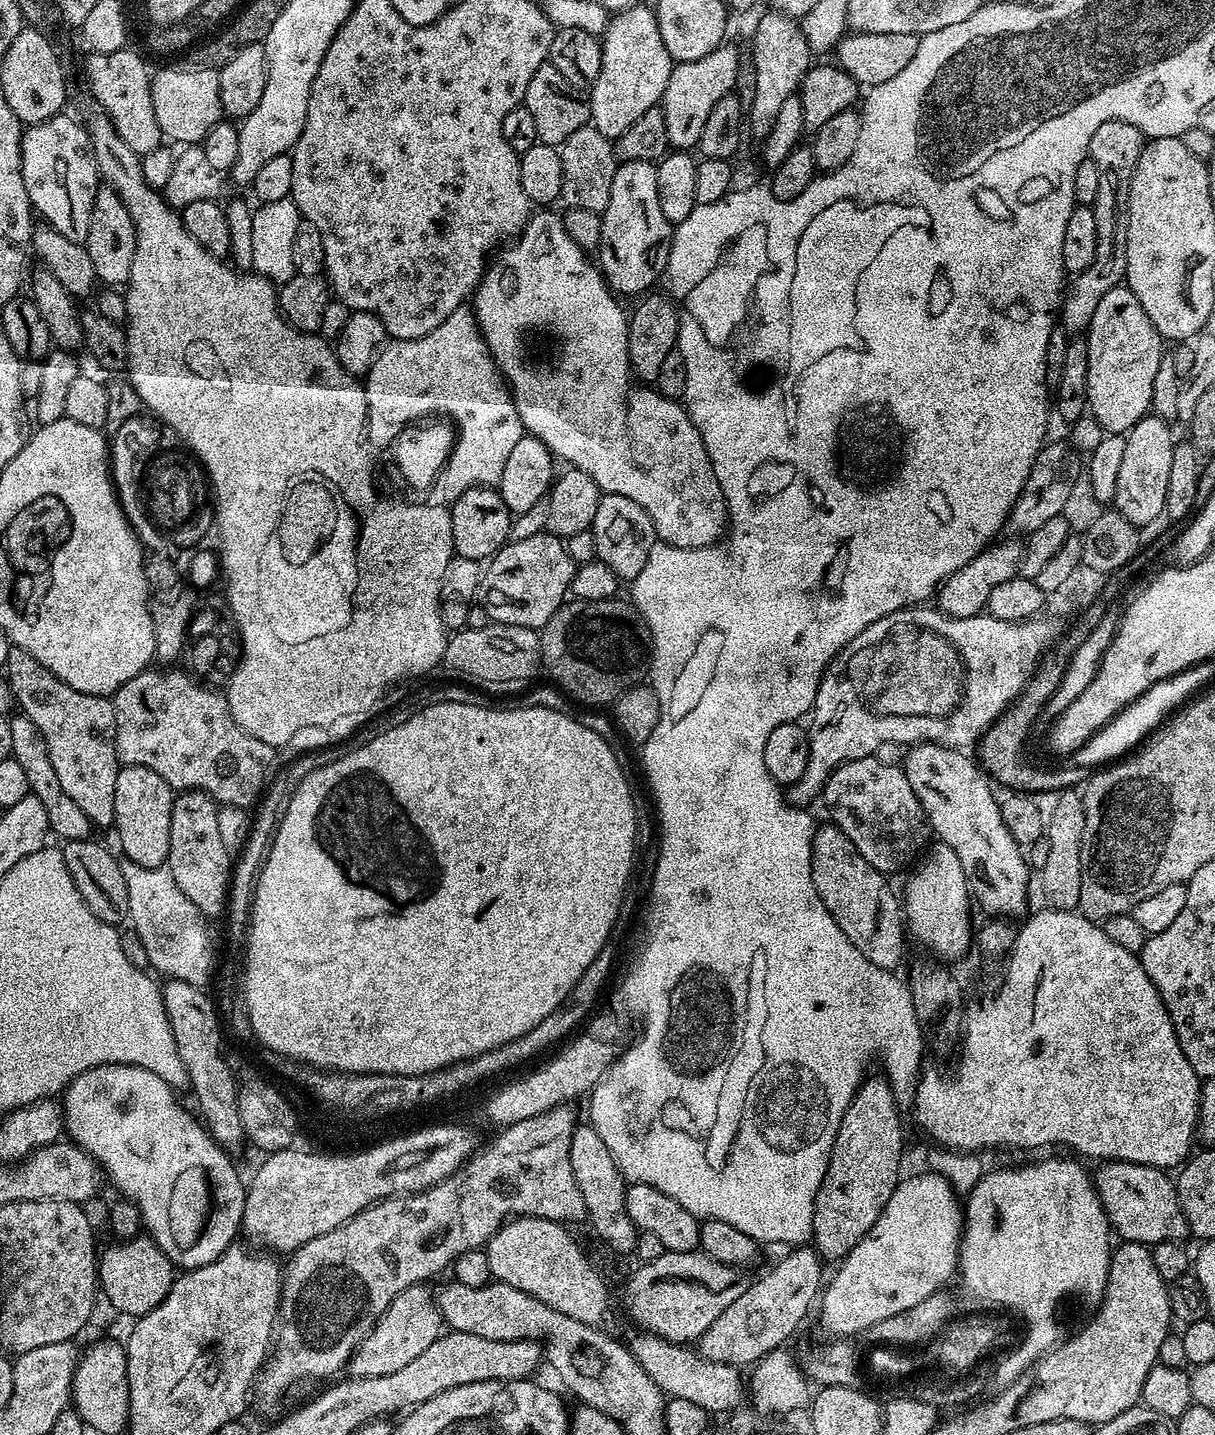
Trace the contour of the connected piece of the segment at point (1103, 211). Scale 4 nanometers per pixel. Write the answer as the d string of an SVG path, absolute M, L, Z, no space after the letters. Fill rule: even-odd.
M1107 120L1094 130L1094 138L1090 138L1088 155L1098 166L1100 190L1103 199L1112 204L1097 202L1091 205L1094 222L1098 222L1098 250L1094 250L1094 258L1086 270L1075 273L1076 280L1067 289L1058 309L1058 320L1069 334L1080 334L1087 329L1094 318L1094 310L1098 310L1098 302L1102 302L1102 294L1117 287L1125 279L1124 259L1126 258L1126 230L1128 229L1128 198L1130 182L1136 169L1138 158L1142 154L1146 137L1133 126L1130 120Z

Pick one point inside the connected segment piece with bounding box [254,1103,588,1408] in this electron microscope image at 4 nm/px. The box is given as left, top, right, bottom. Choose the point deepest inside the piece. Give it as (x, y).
(336, 1287)

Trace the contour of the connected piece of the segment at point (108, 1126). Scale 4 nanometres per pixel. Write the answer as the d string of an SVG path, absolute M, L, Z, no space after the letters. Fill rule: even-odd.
M133 1064L94 1066L94 1070L86 1070L82 1074L75 1076L69 1082L67 1088L64 1089L62 1093L62 1128L71 1143L83 1148L85 1152L88 1152L96 1159L97 1164L106 1173L107 1179L109 1176L112 1179L113 1186L120 1191L119 1195L123 1199L131 1200L135 1204L140 1212L140 1223L143 1231L172 1259L173 1265L180 1270L191 1270L214 1262L237 1239L244 1222L244 1193L246 1191L246 1184L245 1181L240 1181L240 1172L232 1165L233 1157L209 1136L207 1128L195 1115L192 1117L180 1105L180 1100L175 1095L179 1096L174 1091L172 1085L165 1082L162 1078L158 1078L158 1074L153 1074L151 1070L146 1070L142 1066L134 1066Z

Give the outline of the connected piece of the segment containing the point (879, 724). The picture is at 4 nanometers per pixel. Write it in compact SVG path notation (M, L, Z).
M913 606L911 608L903 608L894 614L886 614L886 618L878 618L878 622L874 622L870 626L866 626L866 630L858 633L853 640L836 655L836 659L829 664L824 677L820 679L818 686L818 694L816 701L812 703L810 713L810 721L812 725L807 725L808 745L810 746L810 758L806 764L806 770L802 774L802 778L798 778L796 784L791 785L790 800L796 806L808 806L812 799L819 797L824 790L824 783L830 778L832 771L840 764L845 764L851 760L861 760L867 756L875 756L878 746L882 742L896 742L903 746L911 746L921 742L930 744L941 744L943 748L959 748L968 750L979 741L985 731L1013 703L1023 692L1035 671L1037 664L1046 655L1046 653L1057 643L1058 637L1061 635L1060 628L1055 619L1049 618L1047 615L1041 614L1034 620L1023 620L1022 622L1002 622L998 618L987 614L979 616L971 616L970 618L958 618L957 616L948 616L945 612L940 611L936 606Z

